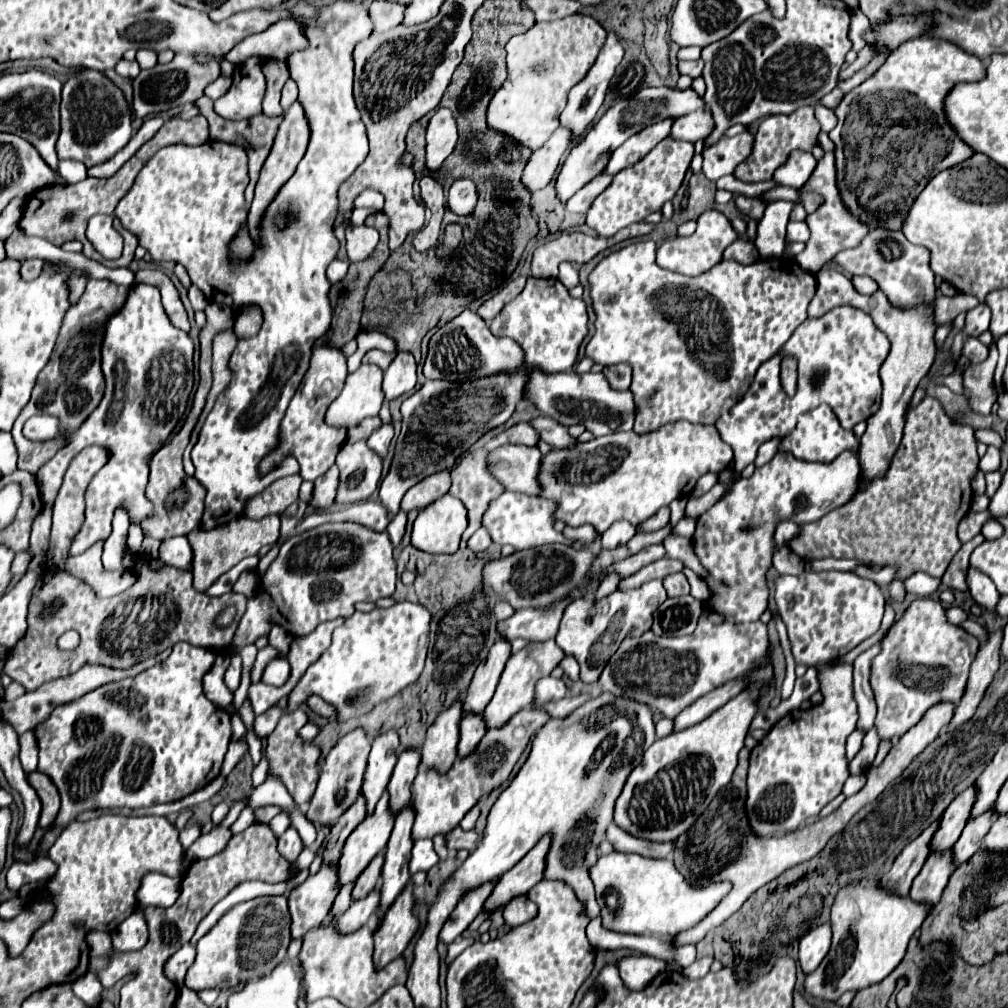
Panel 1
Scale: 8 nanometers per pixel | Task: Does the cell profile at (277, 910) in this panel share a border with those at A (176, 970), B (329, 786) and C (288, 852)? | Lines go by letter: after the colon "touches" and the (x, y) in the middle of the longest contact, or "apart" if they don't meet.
A: touches (190, 965)
B: apart
C: apart

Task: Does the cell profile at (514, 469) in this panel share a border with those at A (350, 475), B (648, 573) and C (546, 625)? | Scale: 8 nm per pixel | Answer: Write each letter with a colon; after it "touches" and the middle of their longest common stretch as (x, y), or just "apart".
A: apart
B: apart
C: apart

